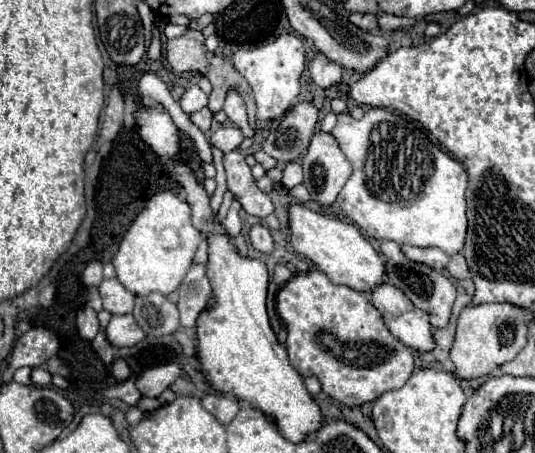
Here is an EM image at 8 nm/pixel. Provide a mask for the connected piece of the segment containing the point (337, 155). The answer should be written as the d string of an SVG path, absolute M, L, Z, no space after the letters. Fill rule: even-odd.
M318 131L302 159L304 185L320 205L332 205L352 175L352 165L330 133Z

